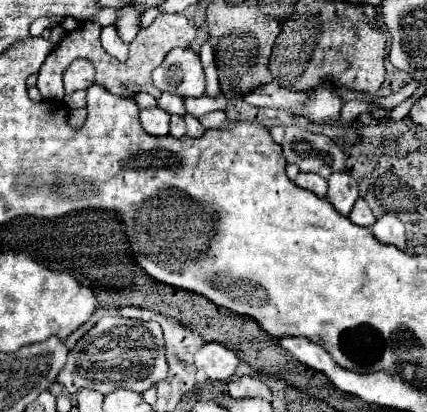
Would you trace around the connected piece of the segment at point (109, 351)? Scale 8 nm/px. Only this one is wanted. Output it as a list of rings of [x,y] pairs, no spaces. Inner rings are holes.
[[[101,317],[69,351],[67,365],[57,375],[57,383],[65,385],[69,393],[77,393],[79,389],[97,389],[103,395],[111,393],[117,387],[127,387],[133,391],[143,393],[147,387],[155,385],[167,375],[167,361],[165,361],[165,347],[163,347],[163,333],[159,323],[155,321],[139,321],[139,319],[125,319],[125,317]]]

